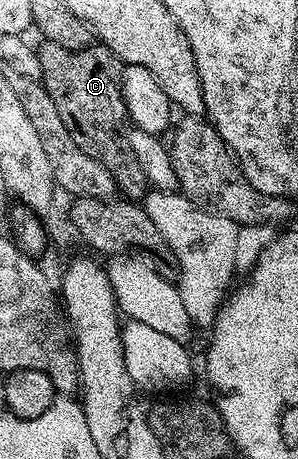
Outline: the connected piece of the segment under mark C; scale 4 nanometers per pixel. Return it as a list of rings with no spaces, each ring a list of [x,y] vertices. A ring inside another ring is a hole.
[[[46,41],[40,44],[37,50],[43,74],[42,85],[49,93],[53,105],[57,105],[57,113],[61,121],[65,121],[65,129],[69,129],[73,141],[77,141],[77,145],[81,145],[81,149],[85,149],[85,153],[89,153],[93,161],[109,169],[109,177],[113,177],[118,194],[124,200],[142,200],[149,190],[149,184],[145,173],[141,173],[141,165],[137,162],[137,157],[133,157],[133,149],[129,147],[128,128],[123,127],[123,123],[128,122],[127,106],[123,100],[124,64],[108,47],[102,45],[92,45],[80,51],[74,51],[73,49],[61,49],[61,45],[53,45]]]

